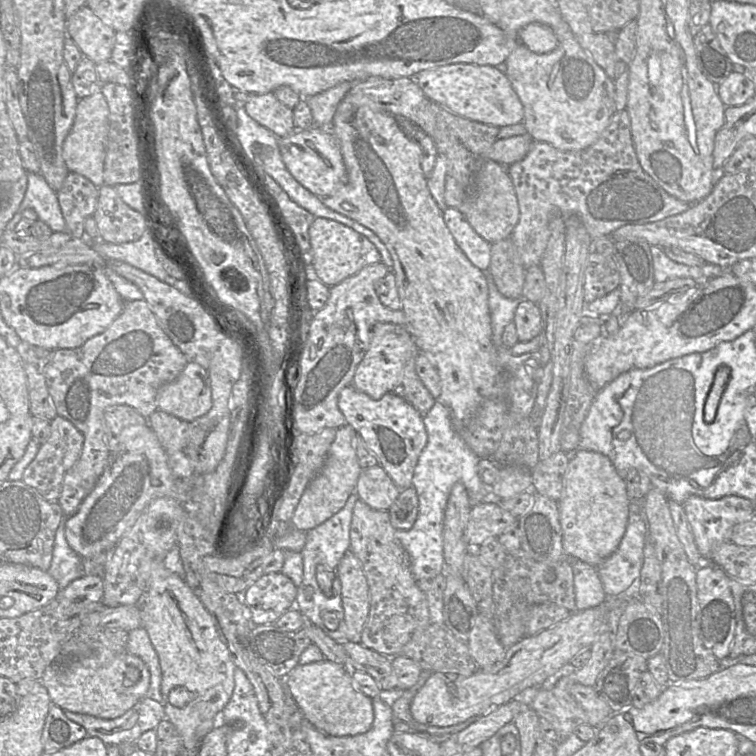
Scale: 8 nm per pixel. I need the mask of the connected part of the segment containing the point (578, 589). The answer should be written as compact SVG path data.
M572 559L576 610L600 605L607 595L599 578L597 568L578 559Z

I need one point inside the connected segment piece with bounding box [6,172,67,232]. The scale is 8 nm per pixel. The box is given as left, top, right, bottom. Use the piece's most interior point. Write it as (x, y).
(40, 196)

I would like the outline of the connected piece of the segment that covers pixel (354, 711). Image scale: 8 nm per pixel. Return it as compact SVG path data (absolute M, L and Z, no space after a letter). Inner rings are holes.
M327 659L298 665L285 676L285 684L289 687L293 698L305 718L322 733L331 736L354 736L369 731L374 721L373 699L365 695L355 680L349 667Z

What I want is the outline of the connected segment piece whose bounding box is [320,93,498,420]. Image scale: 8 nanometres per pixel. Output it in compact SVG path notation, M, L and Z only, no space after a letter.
M347 93L337 106L331 132L335 135L346 167L346 178L343 186L330 196L320 197L323 204L373 231L388 249L392 258L391 272L395 276L396 286L406 319L414 342L420 353L431 356L440 376L440 395L437 401L446 406L451 412L451 419L464 420L471 417L480 404L487 398L497 394L498 348L492 340L491 317L488 305L488 282L486 272L474 266L456 243L453 235L444 221L444 211L437 205L428 189L428 179L423 174L421 161L422 151L418 144L409 139L398 124L396 117L383 111L379 104L373 104L364 95Z

